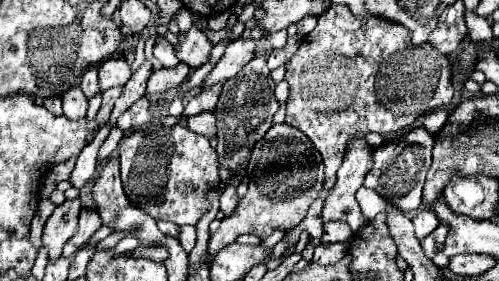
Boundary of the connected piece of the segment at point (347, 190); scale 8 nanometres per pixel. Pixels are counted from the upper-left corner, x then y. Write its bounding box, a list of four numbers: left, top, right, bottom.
[323,138,371,234]

